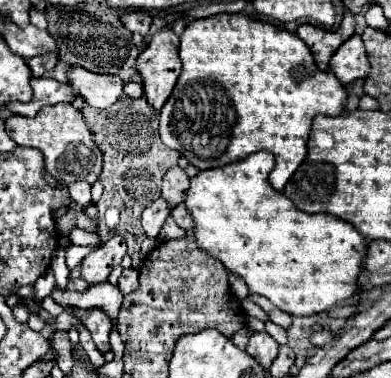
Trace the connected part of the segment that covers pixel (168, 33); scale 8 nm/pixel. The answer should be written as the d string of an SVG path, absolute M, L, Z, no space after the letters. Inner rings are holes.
M171 29L157 31L145 51L137 57L137 71L143 79L143 91L147 103L159 111L171 95L171 89L179 77L179 37Z

